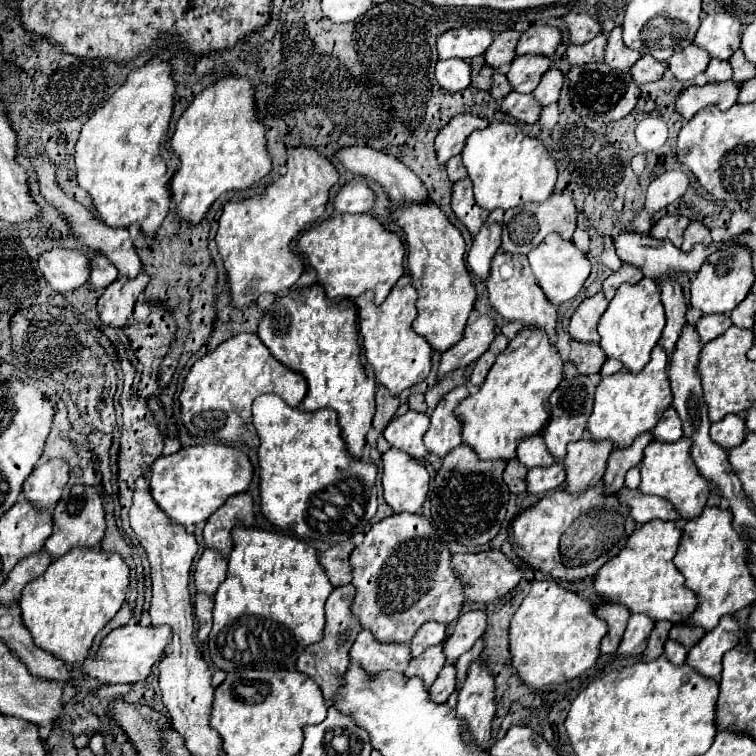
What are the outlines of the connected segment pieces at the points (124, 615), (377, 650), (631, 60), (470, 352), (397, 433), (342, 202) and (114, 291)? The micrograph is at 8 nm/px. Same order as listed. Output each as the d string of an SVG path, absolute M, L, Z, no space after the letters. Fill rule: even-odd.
M125 602L125 606L115 614L115 618L111 620L111 622L107 622L101 630L99 630L99 634L95 636L95 640L93 640L93 646L91 646L91 652L95 652L97 648L99 648L99 644L101 644L101 640L111 632L111 630L115 630L115 628L119 628L119 626L123 626L123 624L127 624L129 620L131 620L131 616L133 616L133 604L129 604L129 602Z
M361 630L349 656L353 662L363 664L363 668L371 674L377 674L381 670L393 670L393 672L405 672L409 664L409 644L381 644L373 632Z
M615 28L615 30L609 34L609 42L607 42L607 48L605 48L605 58L603 58L603 62L609 64L609 66L615 68L615 70L627 72L627 70L641 58L641 54L635 52L635 50L631 50L631 48L627 48L627 46L623 44L621 32L623 32L621 28Z
M491 314L479 316L477 320L467 324L463 340L457 342L447 352L443 352L441 366L439 366L439 378L451 370L465 368L471 362L475 362L483 352L487 352L493 338L495 338L495 318Z
M409 410L407 414L391 420L383 436L391 446L407 452L409 456L425 458L429 456L423 444L423 434L427 432L427 428L429 428L429 416Z
M351 180L347 182L335 198L335 210L349 212L349 214L363 214L369 212L375 204L375 192L369 188L367 182Z
M141 270L139 276L135 276L135 280L127 280L127 276L119 276L113 284L109 284L97 302L101 322L107 326L125 326L127 318L133 314L137 296L145 290L147 282L149 282L149 274Z

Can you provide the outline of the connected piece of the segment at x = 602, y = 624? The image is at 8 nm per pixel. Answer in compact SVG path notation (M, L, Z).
M539 580L533 582L531 592L515 612L509 632L517 676L529 688L541 688L547 684L563 684L589 670L599 656L607 622L601 620L595 614L595 606L579 594L565 590L555 580Z

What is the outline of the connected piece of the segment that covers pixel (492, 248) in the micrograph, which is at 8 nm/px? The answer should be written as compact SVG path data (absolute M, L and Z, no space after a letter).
M497 208L495 212L489 214L483 228L473 236L473 246L467 254L467 264L469 270L481 280L487 280L491 260L501 246L501 226L503 226L503 210Z

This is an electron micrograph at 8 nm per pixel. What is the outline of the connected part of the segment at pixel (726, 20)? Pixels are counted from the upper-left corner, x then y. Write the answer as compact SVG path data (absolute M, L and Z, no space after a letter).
M729 12L707 14L699 26L695 44L705 48L713 58L729 60L741 46L741 24Z

